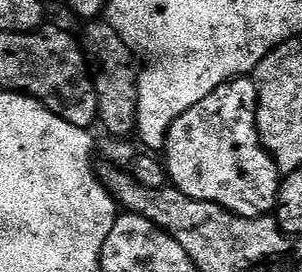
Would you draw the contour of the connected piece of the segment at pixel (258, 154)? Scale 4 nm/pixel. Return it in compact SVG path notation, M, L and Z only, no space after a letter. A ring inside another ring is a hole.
M235 86L213 90L205 98L201 98L197 106L185 110L185 114L181 114L181 118L173 122L173 126L167 131L165 145L166 172L170 183L189 198L213 202L229 210L234 216L245 218L270 216L274 213L275 204L279 200L281 173L275 165L275 159L263 149L263 143L259 140L259 131L255 125L256 93L250 87L249 89L231 87Z

